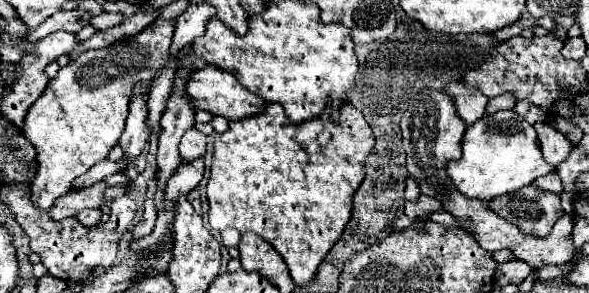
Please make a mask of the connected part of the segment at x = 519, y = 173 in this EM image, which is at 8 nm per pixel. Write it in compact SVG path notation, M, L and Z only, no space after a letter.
M513 110L485 114L475 124L467 126L461 140L461 154L459 160L447 162L445 172L463 196L485 202L533 184L535 178L553 170L541 158L535 128Z

